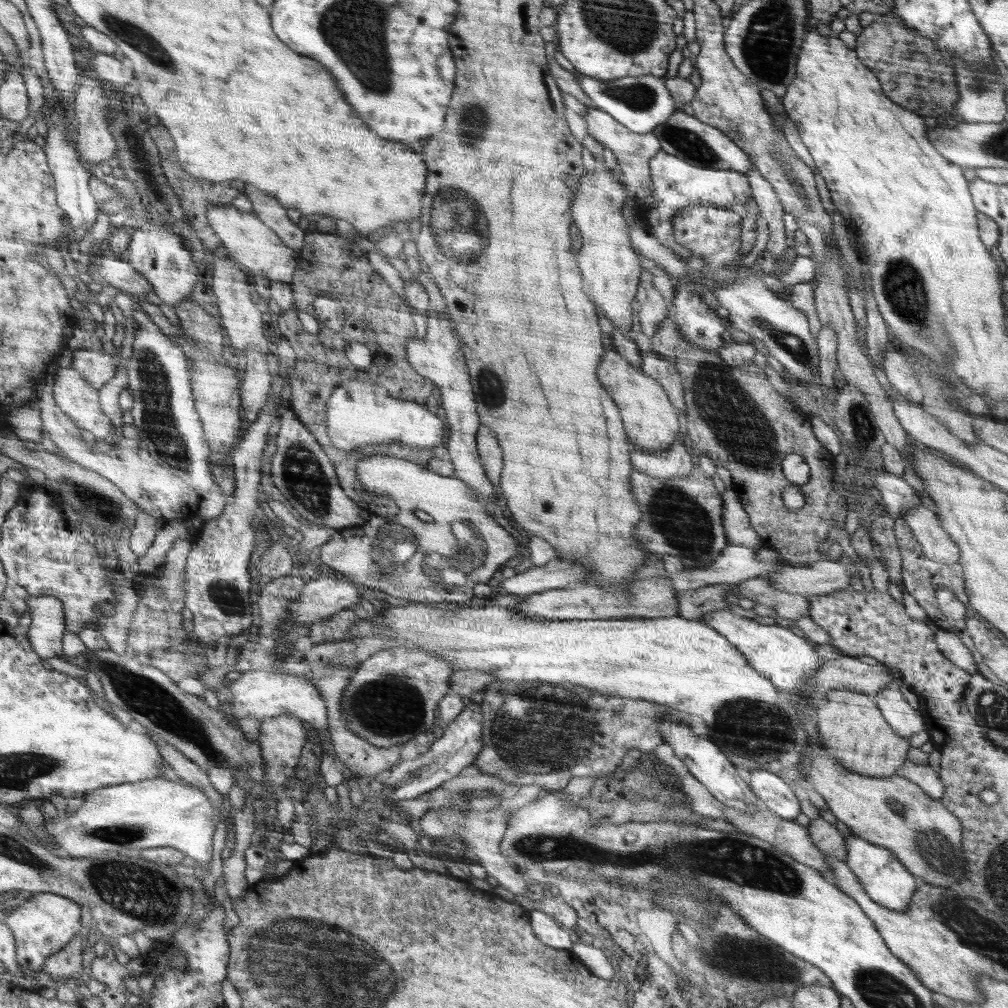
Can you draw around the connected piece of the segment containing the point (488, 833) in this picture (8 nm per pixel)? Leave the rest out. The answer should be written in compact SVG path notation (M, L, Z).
M520 785L520 792L513 798L506 799L499 807L490 811L455 811L454 809L438 808L427 810L422 817L418 818L420 828L424 834L432 836L432 838L456 838L460 840L464 847L472 846L470 852L474 852L478 856L479 864L486 870L489 876L496 878L500 885L515 895L523 895L528 887L524 881L524 876L520 871L508 864L503 853L500 852L499 845L505 836L506 828L508 828L507 818L512 811L522 809L526 804L530 804L532 800L541 797L545 793L540 785Z

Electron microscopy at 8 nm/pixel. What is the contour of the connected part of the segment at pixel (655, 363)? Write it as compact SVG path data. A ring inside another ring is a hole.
M641 352L641 354L643 373L659 382L668 392L670 402L685 414L685 396L679 370L654 352Z

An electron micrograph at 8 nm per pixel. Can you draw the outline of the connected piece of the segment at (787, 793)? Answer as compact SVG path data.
M752 770L750 782L754 795L760 799L763 807L775 812L783 819L794 821L801 813L800 803L797 800L789 781L767 772L766 770Z

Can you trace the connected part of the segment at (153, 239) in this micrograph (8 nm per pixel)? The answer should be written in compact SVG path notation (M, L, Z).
M155 225L148 231L134 230L132 233L131 241L124 252L124 259L152 285L154 294L160 297L163 303L176 306L184 300L190 302L199 273L196 263L192 260L192 254L182 246L180 235L171 228Z

